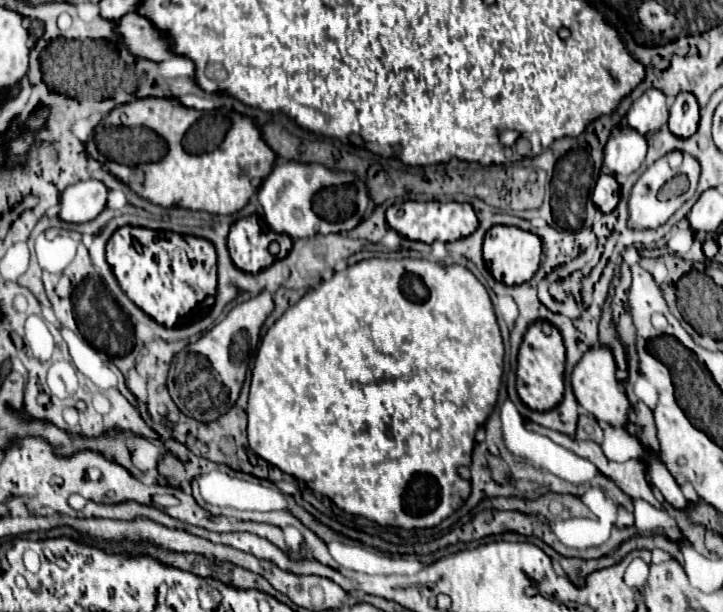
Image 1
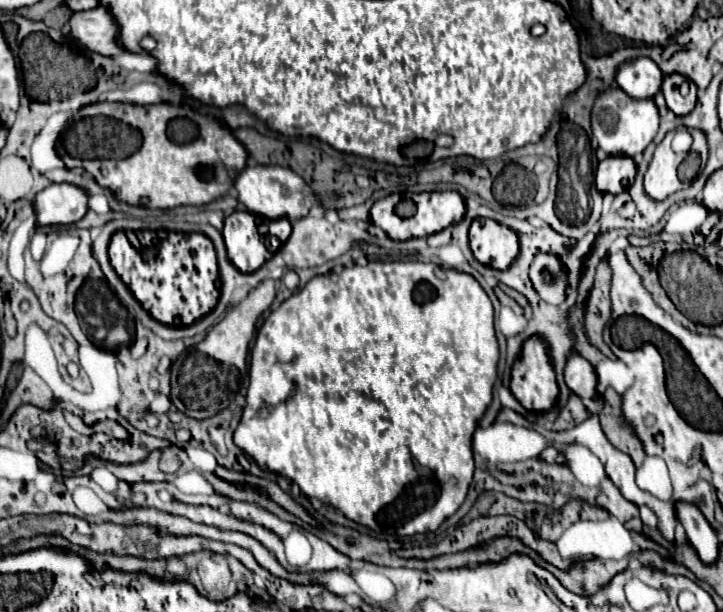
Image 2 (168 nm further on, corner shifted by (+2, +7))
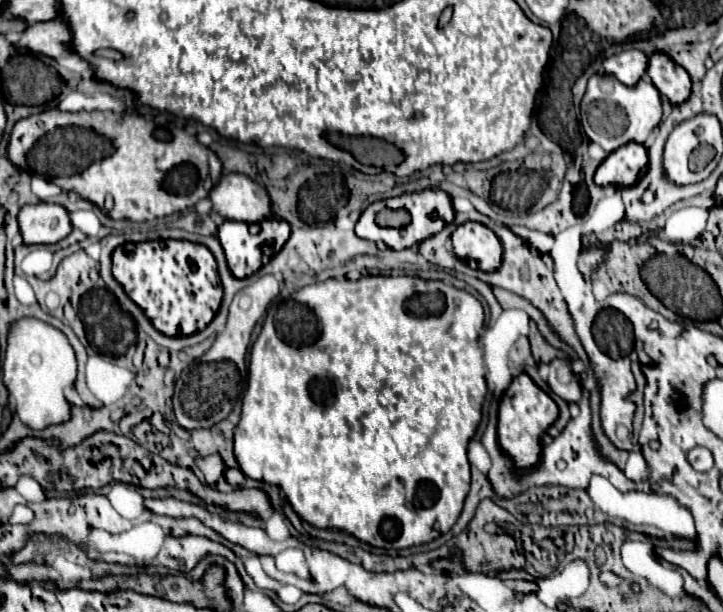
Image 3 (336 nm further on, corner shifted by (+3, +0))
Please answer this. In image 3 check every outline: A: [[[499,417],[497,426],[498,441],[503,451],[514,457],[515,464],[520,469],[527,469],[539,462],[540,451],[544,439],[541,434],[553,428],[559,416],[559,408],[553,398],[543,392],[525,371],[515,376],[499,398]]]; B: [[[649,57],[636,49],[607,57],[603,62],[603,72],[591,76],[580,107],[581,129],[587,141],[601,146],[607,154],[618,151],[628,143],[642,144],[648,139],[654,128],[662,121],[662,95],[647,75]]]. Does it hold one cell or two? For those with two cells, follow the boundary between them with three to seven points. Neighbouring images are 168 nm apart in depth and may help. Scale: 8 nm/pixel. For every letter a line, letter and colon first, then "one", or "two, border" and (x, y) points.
A: one
B: two, border (603, 72), (613, 75), (621, 83), (631, 87), (646, 75)

